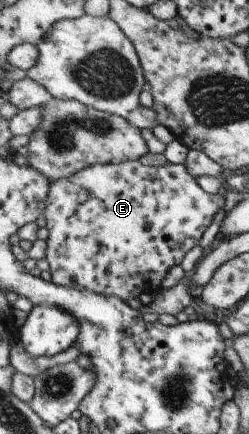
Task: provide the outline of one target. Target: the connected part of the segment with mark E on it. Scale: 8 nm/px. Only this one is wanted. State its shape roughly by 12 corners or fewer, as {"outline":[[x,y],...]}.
{"outline":[[94,165],[44,202],[52,281],[153,295],[226,204],[188,167]]}

